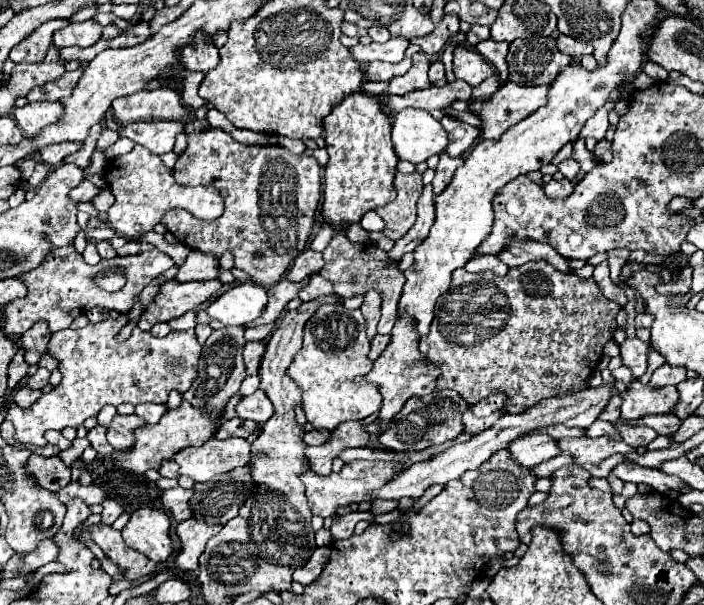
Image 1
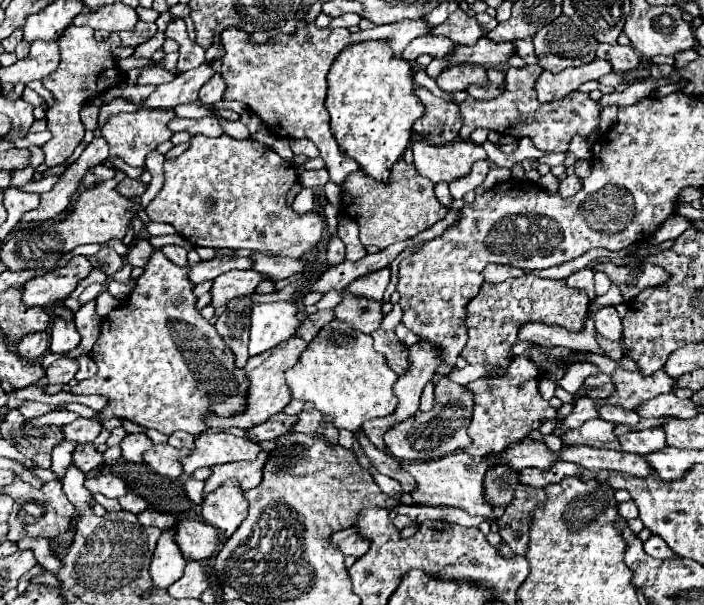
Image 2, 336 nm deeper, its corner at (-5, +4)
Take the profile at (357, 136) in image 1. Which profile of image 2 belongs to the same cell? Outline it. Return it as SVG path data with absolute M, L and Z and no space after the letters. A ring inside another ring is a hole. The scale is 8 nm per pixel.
M361 41L345 47L327 75L329 91L327 91L327 111L331 115L331 131L335 139L341 143L341 149L353 157L359 167L377 181L389 179L389 169L397 163L403 151L411 145L411 127L425 113L423 103L415 95L413 69L411 63L393 55L393 49L387 41Z

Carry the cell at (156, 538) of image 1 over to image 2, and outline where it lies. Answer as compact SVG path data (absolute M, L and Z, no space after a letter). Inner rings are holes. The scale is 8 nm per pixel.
M181 521L175 541L187 561L209 559L219 547L219 531L205 521Z

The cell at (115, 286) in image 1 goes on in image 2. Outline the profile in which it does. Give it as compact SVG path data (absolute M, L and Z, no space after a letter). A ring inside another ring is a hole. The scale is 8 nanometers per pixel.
M223 257L197 263L195 267L189 269L189 277L197 285L203 281L213 281L219 273L225 273L229 269L251 269L251 267L253 267L251 257Z

